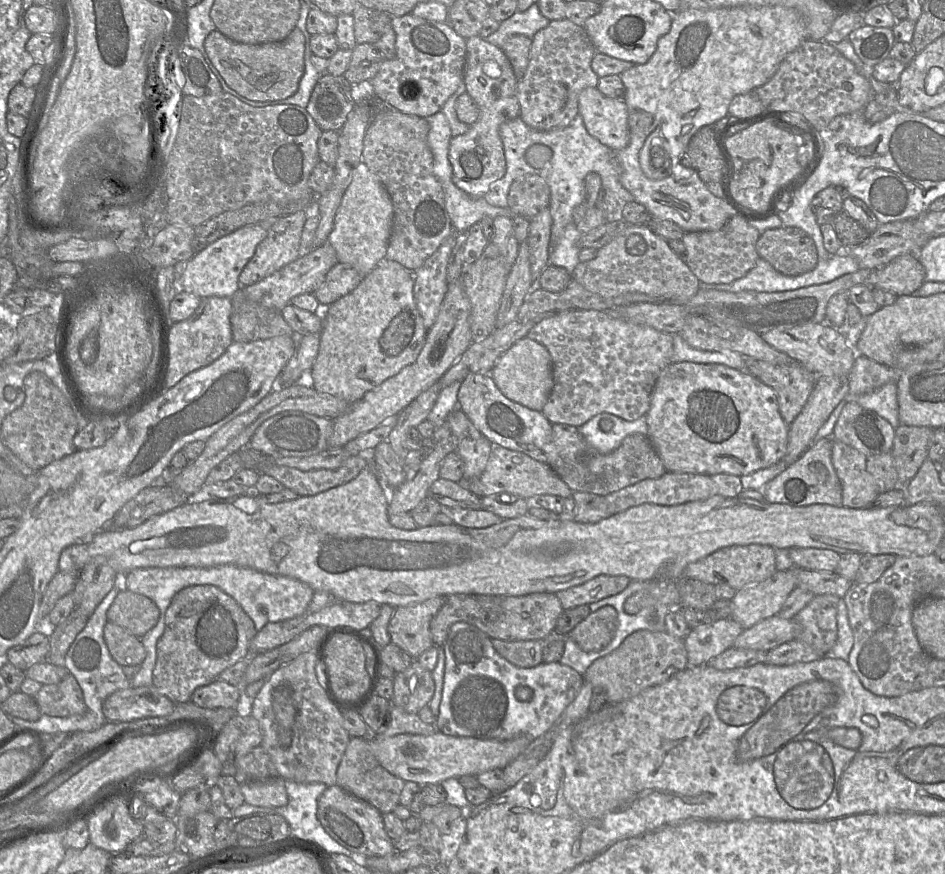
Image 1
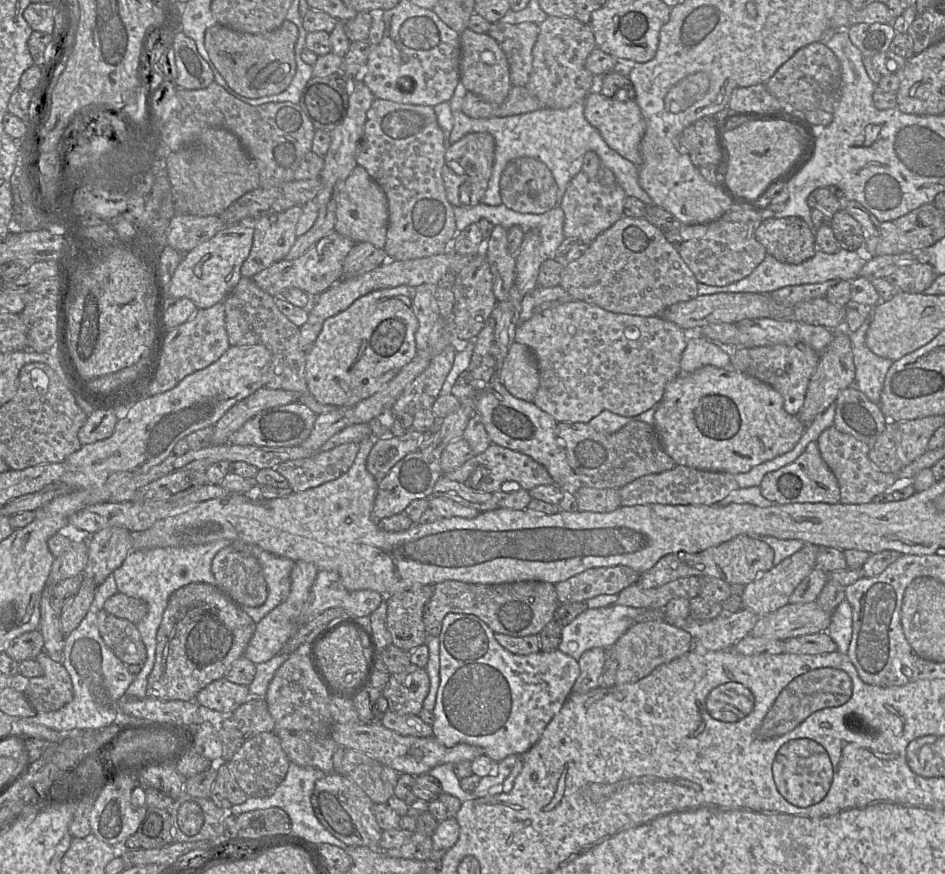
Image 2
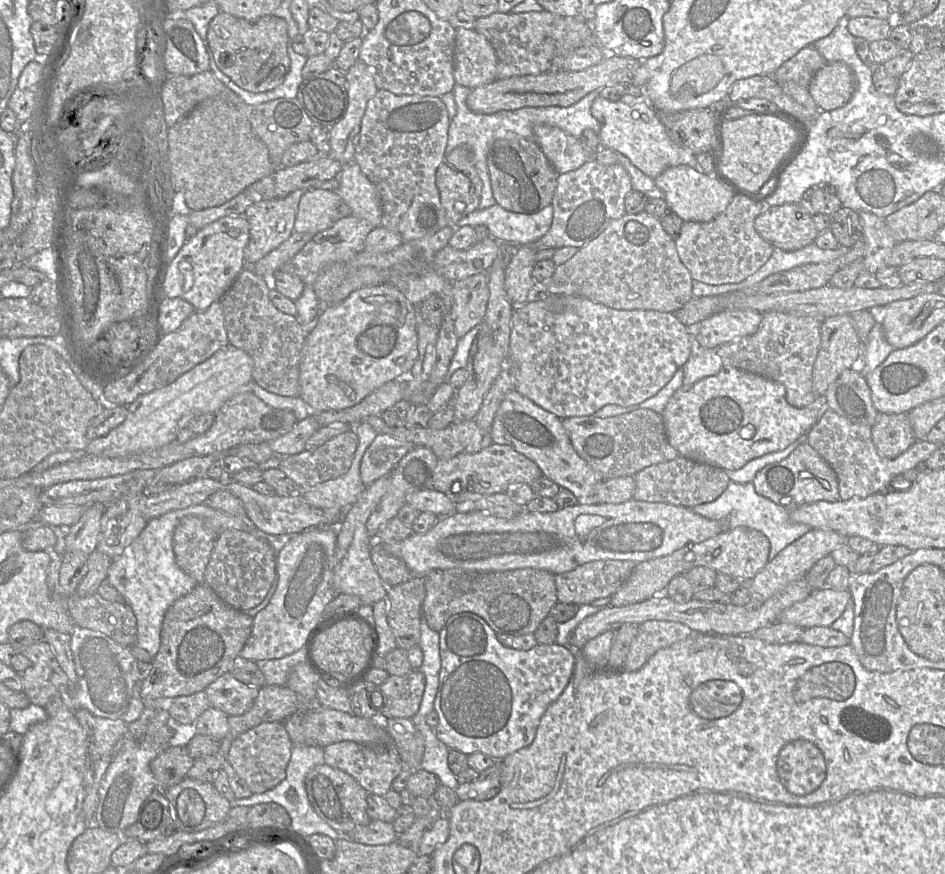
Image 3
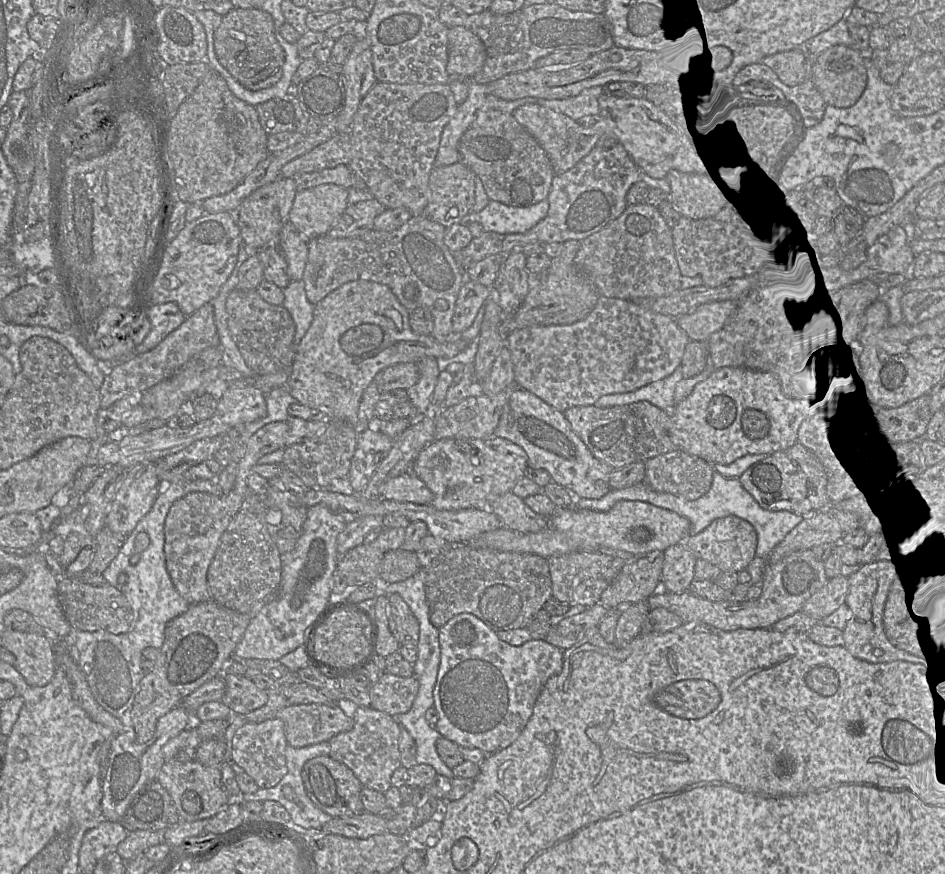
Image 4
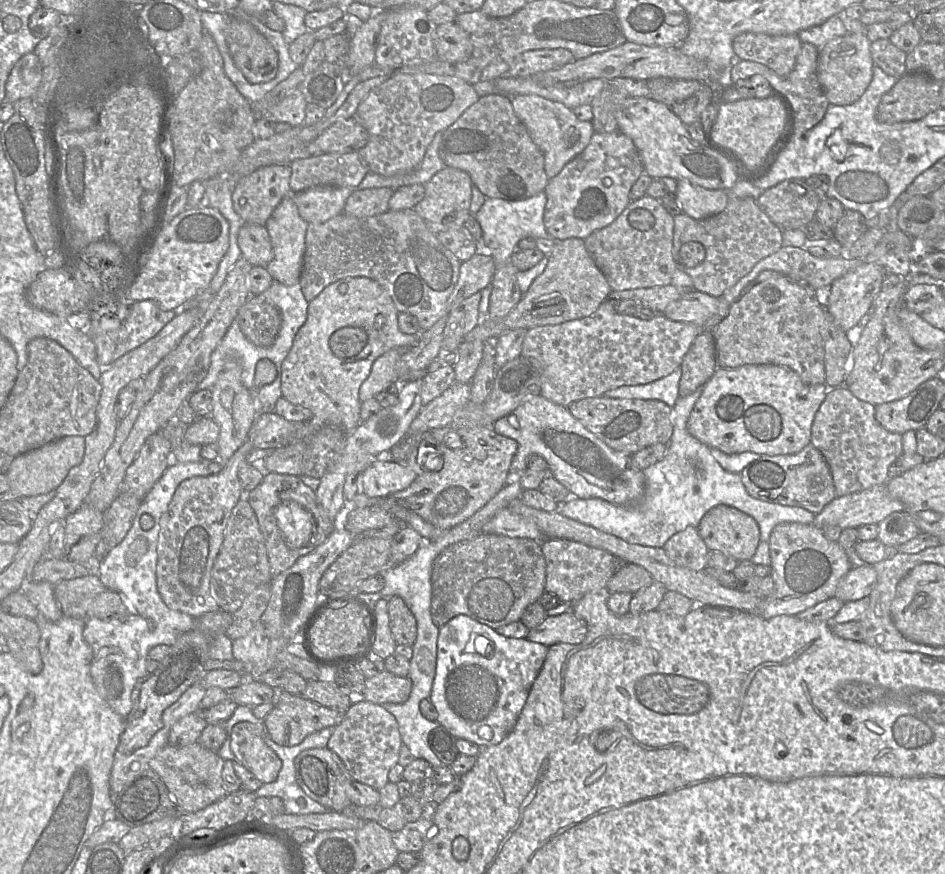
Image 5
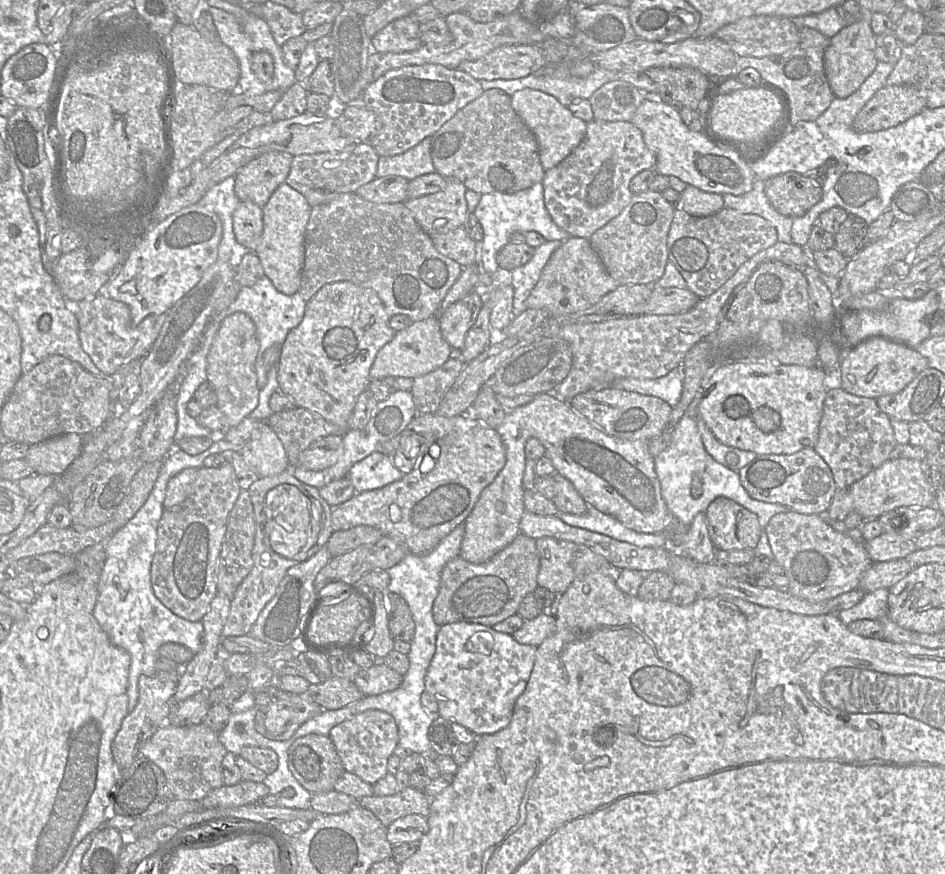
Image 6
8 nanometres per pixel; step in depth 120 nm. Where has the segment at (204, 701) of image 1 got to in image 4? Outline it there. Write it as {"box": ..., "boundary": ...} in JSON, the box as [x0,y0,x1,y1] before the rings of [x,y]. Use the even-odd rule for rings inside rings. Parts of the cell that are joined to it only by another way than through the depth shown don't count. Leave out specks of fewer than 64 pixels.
{"box":[221,674,268,715],"boundary":[[[223,674],[226,690],[221,699],[234,714],[246,715],[264,706],[268,701],[267,690],[259,688],[242,675]]]}

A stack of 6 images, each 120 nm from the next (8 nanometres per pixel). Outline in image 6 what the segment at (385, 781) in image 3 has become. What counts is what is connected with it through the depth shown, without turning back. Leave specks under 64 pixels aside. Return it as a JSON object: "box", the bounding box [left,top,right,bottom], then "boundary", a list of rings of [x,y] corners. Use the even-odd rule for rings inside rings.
{"box":[329,709,399,785],"boundary":[[[370,709],[334,726],[329,733],[346,772],[357,775],[370,785],[388,773],[388,759],[398,746],[399,733],[394,717],[382,710]]]}

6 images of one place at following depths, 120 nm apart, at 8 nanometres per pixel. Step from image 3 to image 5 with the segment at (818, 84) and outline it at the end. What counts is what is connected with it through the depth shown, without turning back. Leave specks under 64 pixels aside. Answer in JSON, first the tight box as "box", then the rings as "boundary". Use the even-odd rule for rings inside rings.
{"box":[818,33,874,105],"boundary":[[[847,33],[830,40],[819,48],[818,79],[831,104],[850,105],[866,91],[873,76],[874,62],[871,55],[871,43],[866,33]]]}

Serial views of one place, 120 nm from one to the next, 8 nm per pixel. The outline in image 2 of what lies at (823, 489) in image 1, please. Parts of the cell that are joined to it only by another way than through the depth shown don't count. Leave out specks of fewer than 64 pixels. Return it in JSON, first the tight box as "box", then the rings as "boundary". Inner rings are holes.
{"box":[760,441,840,504],"boundary":[[[811,441],[802,454],[792,463],[767,473],[760,485],[764,498],[775,504],[840,502],[840,487],[836,476],[821,457],[817,441]]]}

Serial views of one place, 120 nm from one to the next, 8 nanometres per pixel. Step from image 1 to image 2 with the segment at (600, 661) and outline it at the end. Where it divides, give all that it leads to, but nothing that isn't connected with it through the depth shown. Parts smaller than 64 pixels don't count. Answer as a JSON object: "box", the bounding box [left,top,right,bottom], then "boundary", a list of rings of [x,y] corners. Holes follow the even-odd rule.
{"box":[606,620,695,685],"boundary":[[[663,620],[639,621],[629,628],[609,649],[606,655],[613,655],[618,662],[616,685],[635,683],[649,675],[658,666],[668,663],[694,648],[695,635],[685,627],[670,625]]]}

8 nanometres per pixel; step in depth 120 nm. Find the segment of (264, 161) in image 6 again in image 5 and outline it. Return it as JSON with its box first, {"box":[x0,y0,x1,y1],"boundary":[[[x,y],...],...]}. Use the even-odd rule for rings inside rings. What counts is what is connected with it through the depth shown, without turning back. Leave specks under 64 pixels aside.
{"box":[232,164,291,226],"boundary":[[[273,164],[241,177],[232,193],[237,214],[245,223],[265,226],[282,199],[291,194],[290,176],[290,164]]]}

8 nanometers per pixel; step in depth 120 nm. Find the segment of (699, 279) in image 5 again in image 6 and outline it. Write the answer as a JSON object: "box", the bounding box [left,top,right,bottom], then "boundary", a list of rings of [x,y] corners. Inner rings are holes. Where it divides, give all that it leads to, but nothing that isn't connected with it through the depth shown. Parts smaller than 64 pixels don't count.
{"box":[667,208,777,299],"boundary":[[[723,208],[707,217],[693,217],[679,209],[669,229],[667,251],[669,261],[685,280],[687,289],[702,299],[717,291],[755,254],[777,242],[776,229],[760,216]]]}

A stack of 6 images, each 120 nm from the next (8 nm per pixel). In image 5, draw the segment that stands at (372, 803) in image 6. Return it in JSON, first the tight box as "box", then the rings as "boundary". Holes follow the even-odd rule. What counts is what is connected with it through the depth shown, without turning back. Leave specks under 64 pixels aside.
{"box":[377,797,424,832],"boundary":[[[415,797],[400,798],[394,806],[381,810],[377,822],[389,831],[397,832],[408,823],[420,819],[424,810],[424,805]]]}

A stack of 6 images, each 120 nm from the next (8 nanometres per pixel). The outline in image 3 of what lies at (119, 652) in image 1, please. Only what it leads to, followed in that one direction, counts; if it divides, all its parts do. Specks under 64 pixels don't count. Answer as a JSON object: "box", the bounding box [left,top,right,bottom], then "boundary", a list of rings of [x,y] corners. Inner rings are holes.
{"box":[66,592,153,663],"boundary":[[[97,592],[87,597],[80,597],[76,593],[66,598],[68,613],[75,625],[82,628],[101,632],[118,644],[130,648],[132,655],[136,660],[152,663],[153,657],[148,651],[136,646],[137,624],[136,617],[132,609],[125,602],[111,602],[104,599]]]}

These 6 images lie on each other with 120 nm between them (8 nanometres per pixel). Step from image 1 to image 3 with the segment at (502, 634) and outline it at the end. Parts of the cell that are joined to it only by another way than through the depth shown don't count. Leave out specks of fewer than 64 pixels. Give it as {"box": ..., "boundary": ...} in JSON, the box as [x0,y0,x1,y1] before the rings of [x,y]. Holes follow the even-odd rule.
{"box":[423,568,558,636],"boundary":[[[460,568],[433,570],[423,577],[426,589],[423,617],[437,632],[452,615],[472,612],[483,618],[495,633],[509,636],[534,634],[558,602],[554,576],[549,571],[536,568],[489,572]]]}

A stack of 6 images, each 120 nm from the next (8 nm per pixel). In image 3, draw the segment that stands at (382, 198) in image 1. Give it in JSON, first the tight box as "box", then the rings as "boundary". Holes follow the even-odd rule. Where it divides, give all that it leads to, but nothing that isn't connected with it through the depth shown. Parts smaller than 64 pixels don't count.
{"box":[337,163,382,228],"boundary":[[[357,163],[344,165],[339,175],[337,192],[350,208],[351,214],[367,220],[373,228],[381,225],[382,204],[379,192]]]}

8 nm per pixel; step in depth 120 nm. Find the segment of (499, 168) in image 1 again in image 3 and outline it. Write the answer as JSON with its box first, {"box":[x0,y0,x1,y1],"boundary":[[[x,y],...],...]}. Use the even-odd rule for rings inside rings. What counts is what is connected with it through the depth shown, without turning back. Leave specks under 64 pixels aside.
{"box":[435,29,497,226],"boundary":[[[455,29],[454,79],[457,85],[475,89],[497,80],[497,55],[490,41],[474,29]],[[468,146],[456,147],[445,155],[436,170],[435,182],[448,226],[455,226],[459,220],[478,209],[482,182],[474,165],[473,153]]]}

